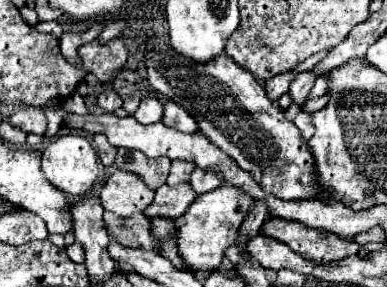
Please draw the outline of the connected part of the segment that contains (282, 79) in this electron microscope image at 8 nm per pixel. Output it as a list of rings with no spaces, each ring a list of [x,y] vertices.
[[[279,73],[279,75],[271,77],[271,79],[267,79],[267,83],[265,83],[267,95],[269,95],[273,101],[277,101],[283,93],[289,91],[289,83],[291,83],[293,77],[295,77],[293,73]]]

